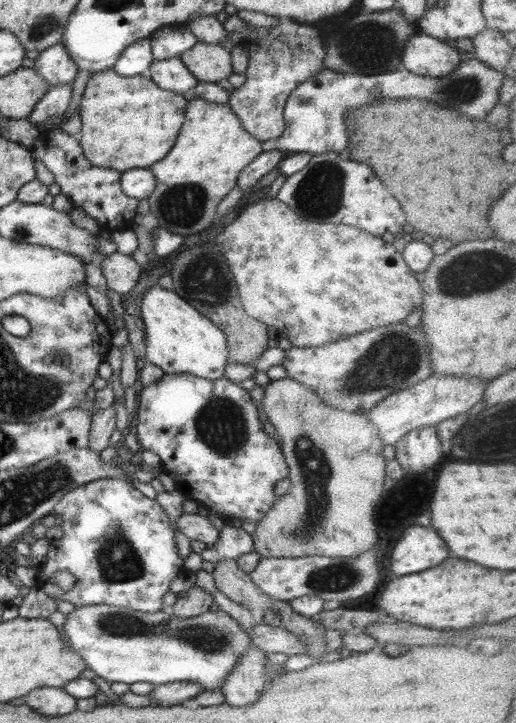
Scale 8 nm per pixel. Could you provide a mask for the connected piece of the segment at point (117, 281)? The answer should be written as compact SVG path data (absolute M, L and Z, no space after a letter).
M116 251L104 257L101 270L107 280L107 285L122 296L126 292L132 292L140 280L140 272L143 269L131 255L120 254Z

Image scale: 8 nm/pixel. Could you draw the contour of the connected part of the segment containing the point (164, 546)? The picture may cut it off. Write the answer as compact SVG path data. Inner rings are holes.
M108 478L66 492L55 504L53 512L63 518L62 538L51 540L37 576L38 587L50 598L60 598L76 606L121 606L140 613L158 612L163 608L164 594L170 590L170 583L186 568L184 559L176 549L172 523L156 499L144 498L144 494L132 483ZM60 570L66 570L77 578L76 584L68 592L52 582L52 574Z

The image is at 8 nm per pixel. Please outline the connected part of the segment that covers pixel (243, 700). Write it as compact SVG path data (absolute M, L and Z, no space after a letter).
M250 642L238 666L230 670L230 677L220 686L224 700L230 706L250 706L258 702L265 690L265 653Z

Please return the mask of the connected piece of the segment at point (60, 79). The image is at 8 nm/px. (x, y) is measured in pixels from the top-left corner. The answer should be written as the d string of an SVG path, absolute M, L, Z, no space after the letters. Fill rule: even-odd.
M61 43L54 44L51 48L41 52L35 59L38 74L50 84L51 87L60 84L73 84L79 73L74 60L68 55Z

